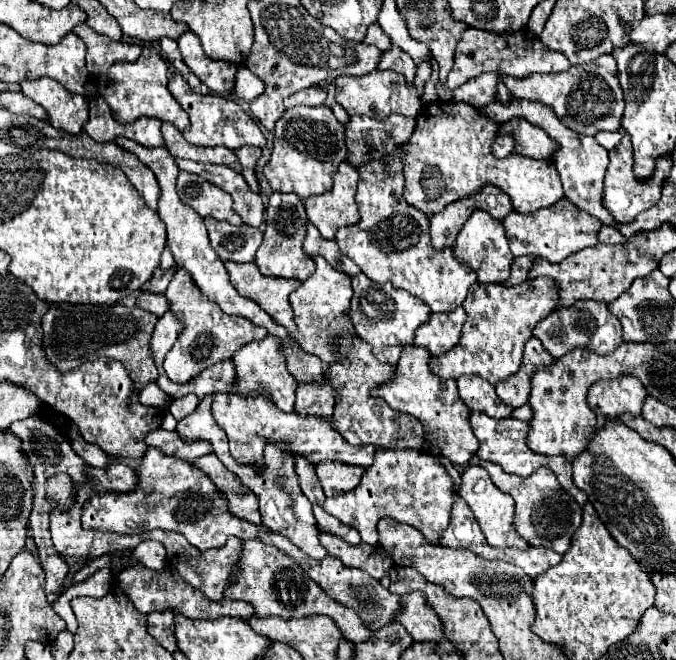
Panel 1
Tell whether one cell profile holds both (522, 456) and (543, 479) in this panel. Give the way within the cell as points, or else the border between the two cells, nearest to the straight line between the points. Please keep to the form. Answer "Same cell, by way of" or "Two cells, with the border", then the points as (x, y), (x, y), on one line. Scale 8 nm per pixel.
Two cells, with the border (496, 464), (507, 474), (516, 474), (523, 478), (530, 476), (540, 467), (551, 469), (563, 490), (566, 490), (568, 493)

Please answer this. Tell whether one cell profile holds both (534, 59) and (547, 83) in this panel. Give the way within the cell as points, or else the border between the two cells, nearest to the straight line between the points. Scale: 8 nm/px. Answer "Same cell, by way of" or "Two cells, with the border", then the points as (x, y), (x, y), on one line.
Two cells, with the border (501, 74), (512, 76), (513, 78), (526, 78), (527, 76), (530, 76), (534, 73), (552, 74), (564, 72), (565, 70), (568, 70), (572, 65)

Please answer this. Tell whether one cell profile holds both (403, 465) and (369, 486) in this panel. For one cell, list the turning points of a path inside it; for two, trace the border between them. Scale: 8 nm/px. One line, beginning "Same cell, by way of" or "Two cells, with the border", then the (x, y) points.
Same cell, by way of (390, 481)

